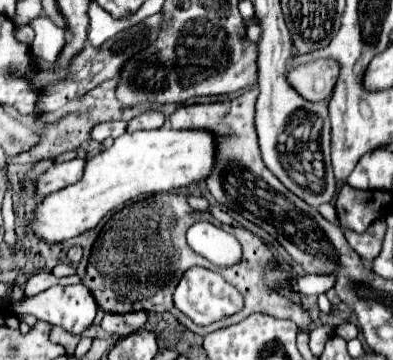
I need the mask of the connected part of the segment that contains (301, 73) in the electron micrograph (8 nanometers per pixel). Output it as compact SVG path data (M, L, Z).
M313 59L287 71L289 85L307 101L323 101L331 95L339 77L339 65L333 59Z

